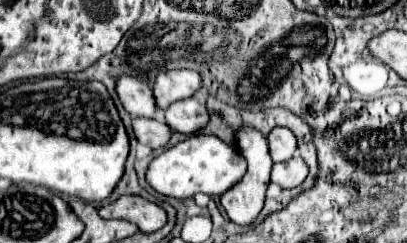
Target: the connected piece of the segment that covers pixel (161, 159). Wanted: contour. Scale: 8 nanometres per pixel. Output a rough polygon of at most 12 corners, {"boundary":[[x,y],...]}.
{"boundary":[[192,134],[156,156],[164,196],[222,196],[246,174],[236,146]]}

